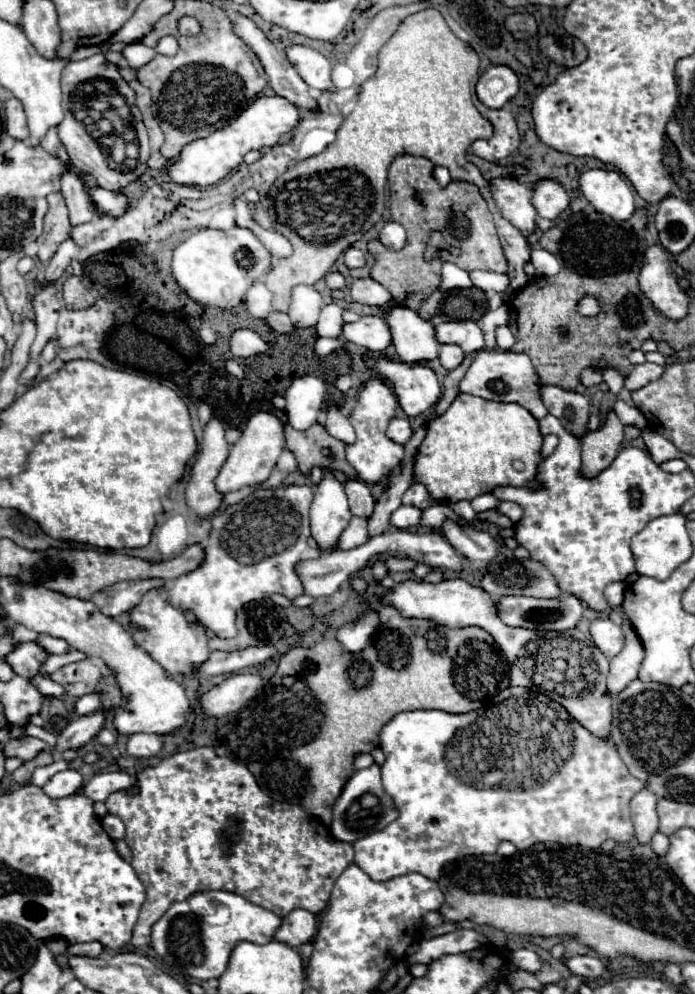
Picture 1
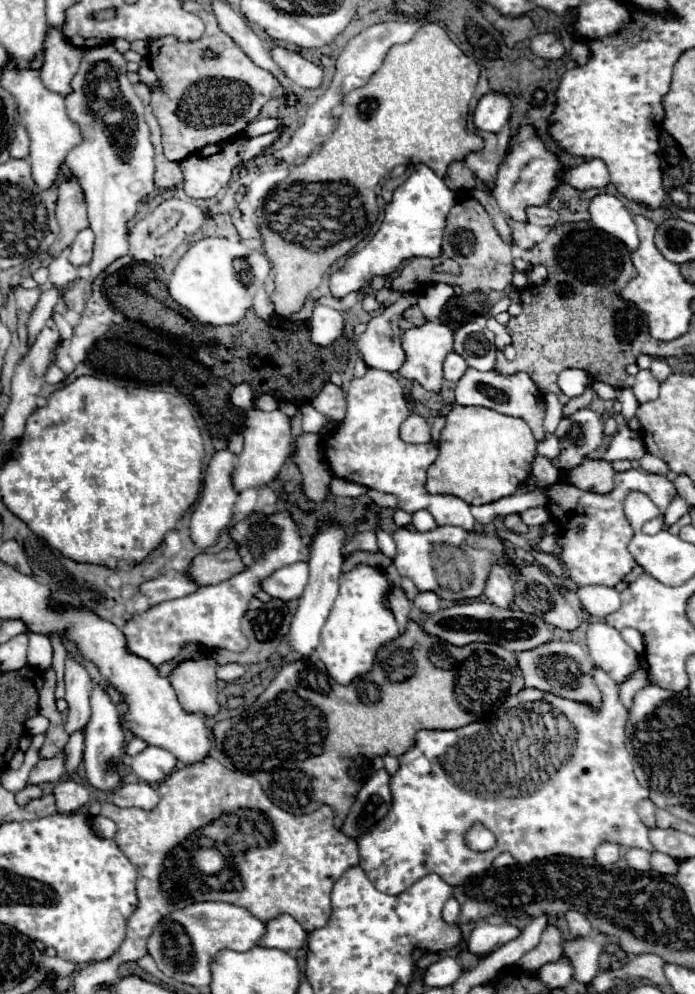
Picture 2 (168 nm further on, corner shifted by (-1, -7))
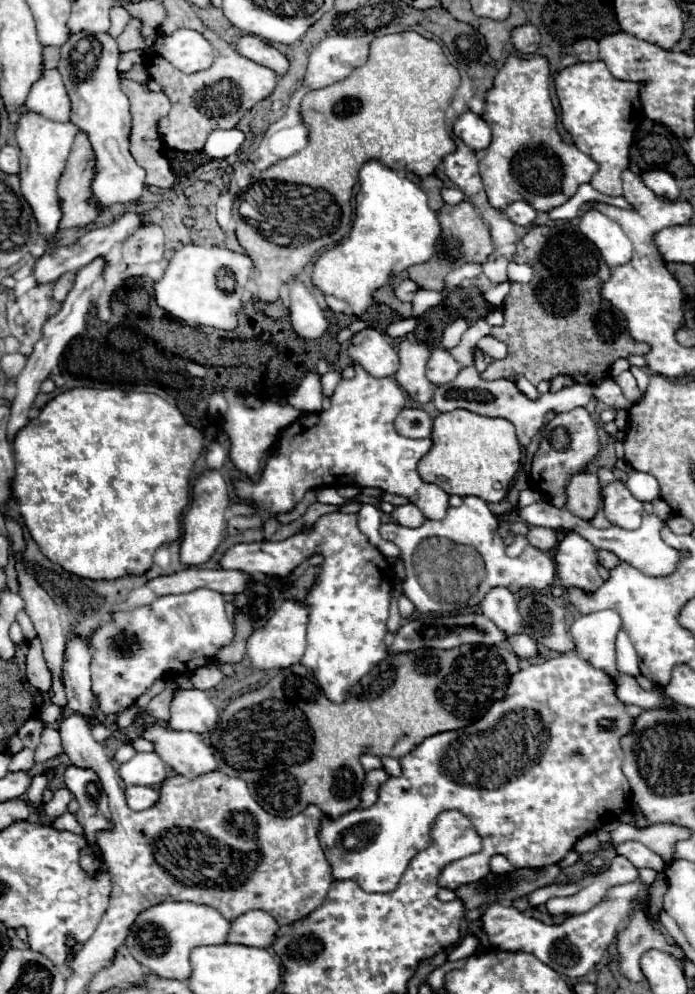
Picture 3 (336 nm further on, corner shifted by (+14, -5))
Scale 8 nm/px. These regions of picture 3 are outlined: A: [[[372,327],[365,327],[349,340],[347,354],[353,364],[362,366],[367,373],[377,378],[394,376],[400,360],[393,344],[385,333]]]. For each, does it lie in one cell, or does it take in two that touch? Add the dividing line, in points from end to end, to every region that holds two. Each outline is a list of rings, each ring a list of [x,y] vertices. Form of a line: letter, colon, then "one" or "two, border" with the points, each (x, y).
A: one

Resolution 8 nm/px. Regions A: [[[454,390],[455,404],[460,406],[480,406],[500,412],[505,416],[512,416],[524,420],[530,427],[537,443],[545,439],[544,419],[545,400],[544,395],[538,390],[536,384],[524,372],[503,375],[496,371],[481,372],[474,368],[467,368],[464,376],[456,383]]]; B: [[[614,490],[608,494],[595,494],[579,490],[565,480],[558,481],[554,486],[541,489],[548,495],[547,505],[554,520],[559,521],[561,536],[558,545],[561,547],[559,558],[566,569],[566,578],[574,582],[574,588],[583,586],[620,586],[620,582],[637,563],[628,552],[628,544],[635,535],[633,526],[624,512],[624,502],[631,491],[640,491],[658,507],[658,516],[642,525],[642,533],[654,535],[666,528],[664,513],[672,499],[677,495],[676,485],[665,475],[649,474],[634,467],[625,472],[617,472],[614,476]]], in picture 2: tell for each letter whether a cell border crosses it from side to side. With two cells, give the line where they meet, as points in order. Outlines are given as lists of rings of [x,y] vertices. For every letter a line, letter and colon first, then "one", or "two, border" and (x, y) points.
A: one
B: one

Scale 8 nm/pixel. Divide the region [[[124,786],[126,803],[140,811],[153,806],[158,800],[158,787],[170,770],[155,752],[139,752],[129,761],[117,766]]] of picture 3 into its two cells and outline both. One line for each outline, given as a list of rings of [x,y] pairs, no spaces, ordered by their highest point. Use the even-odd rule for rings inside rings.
[[[139,752],[117,766],[123,786],[160,787],[170,770],[155,752]]]
[[[124,786],[126,803],[132,810],[140,811],[153,806],[158,800],[158,787]]]

